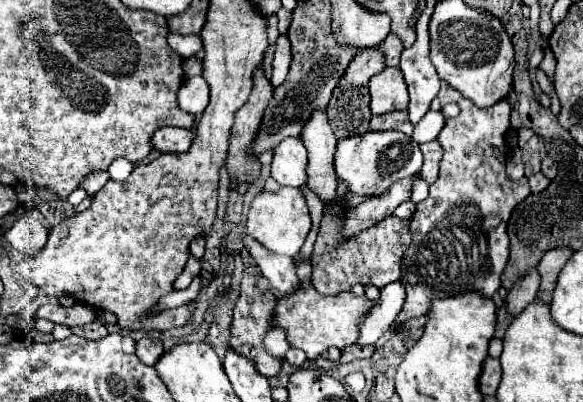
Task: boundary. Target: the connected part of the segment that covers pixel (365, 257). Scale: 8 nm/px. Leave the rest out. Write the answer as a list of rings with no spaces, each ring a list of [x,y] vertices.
[[[332,205],[324,207],[324,215],[322,215],[322,223],[318,229],[318,237],[314,243],[314,251],[310,255],[310,265],[312,265],[312,285],[318,293],[322,295],[338,295],[342,291],[350,291],[352,285],[362,283],[362,285],[374,285],[374,287],[386,287],[392,281],[400,281],[402,279],[402,255],[410,245],[410,219],[400,219],[396,215],[388,215],[384,217],[380,223],[352,235],[352,237],[344,237],[342,235],[342,219],[346,215],[346,209],[342,209],[340,213],[332,211]]]

